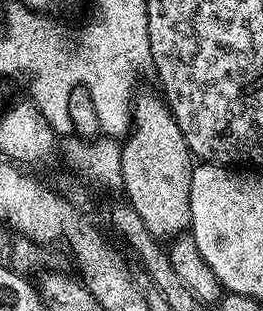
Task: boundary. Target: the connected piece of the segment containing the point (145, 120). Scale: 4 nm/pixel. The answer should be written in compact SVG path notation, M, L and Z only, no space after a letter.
M139 94L132 103L132 126L121 144L121 190L126 191L125 202L144 221L147 231L158 241L170 241L181 236L190 226L192 213L192 173L196 166L176 125L174 114L157 94Z

